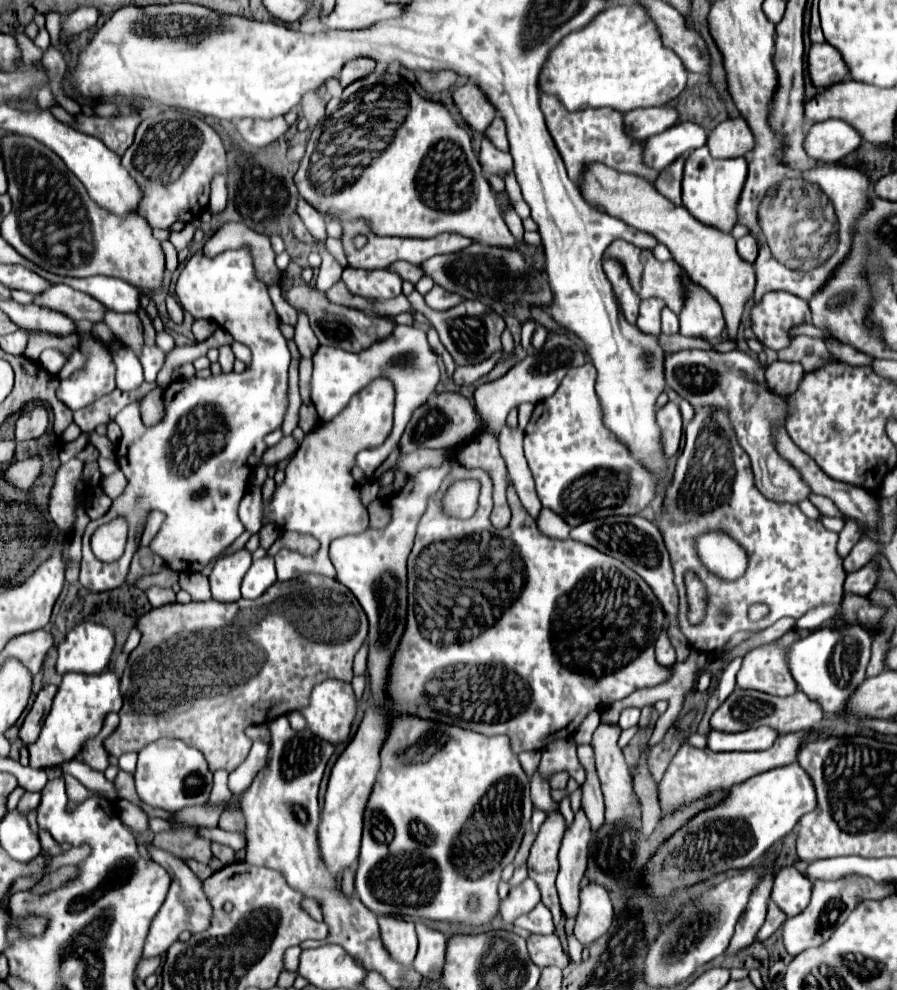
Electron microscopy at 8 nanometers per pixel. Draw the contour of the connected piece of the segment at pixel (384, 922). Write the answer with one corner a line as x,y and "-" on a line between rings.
378,916
382,930
382,942
390,956
402,964
412,964
418,948
414,922
398,920
394,916

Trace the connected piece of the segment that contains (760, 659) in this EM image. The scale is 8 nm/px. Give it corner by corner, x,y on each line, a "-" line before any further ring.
790,630
776,644
766,644
744,656
736,676
736,688
758,690
774,696
790,696
796,692
796,682
788,672
788,648
800,640
800,634

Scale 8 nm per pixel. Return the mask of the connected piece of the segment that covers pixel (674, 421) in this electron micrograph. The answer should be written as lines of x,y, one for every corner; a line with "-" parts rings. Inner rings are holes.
668,402
656,412
656,422
662,430
662,448
668,458
672,458
678,451
683,434
683,421
680,410
674,402

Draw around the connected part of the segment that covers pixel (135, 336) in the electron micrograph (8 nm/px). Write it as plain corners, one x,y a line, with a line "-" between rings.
108,312
104,322
110,326
110,330
114,332
114,336
118,340
122,340
124,344
128,344
136,354
140,350
140,346
144,344
142,332
144,326
138,318
136,312
128,312
128,314
118,314
118,312

